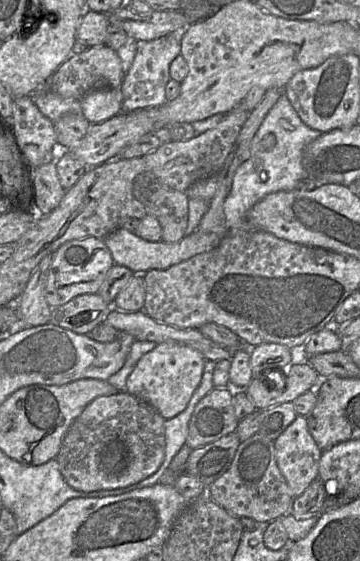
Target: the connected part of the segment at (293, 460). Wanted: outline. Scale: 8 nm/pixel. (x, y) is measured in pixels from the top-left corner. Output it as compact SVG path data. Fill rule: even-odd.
M298 415L274 441L275 458L294 497L317 478L323 451L309 432L307 417Z

